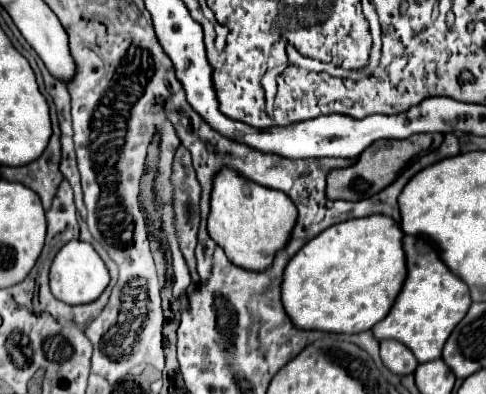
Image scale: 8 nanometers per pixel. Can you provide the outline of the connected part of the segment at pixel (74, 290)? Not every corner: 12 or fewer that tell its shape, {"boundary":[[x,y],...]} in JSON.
{"boundary":[[69,241],[49,271],[67,305],[93,303],[111,277],[91,243]]}

